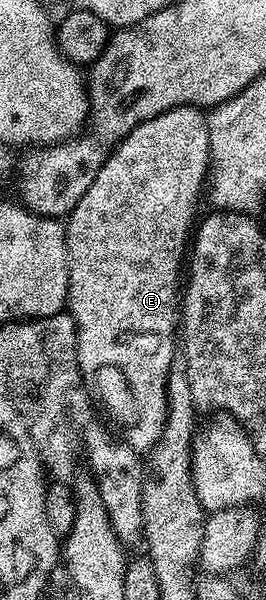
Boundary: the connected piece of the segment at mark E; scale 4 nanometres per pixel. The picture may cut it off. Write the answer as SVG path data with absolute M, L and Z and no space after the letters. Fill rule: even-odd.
M176 106L172 110L162 112L162 116L154 116L154 120L139 122L126 137L116 143L102 164L98 176L94 176L94 184L90 184L86 196L82 196L82 200L78 200L78 204L74 204L74 208L66 216L64 239L68 245L69 256L66 310L72 315L76 325L76 355L80 365L80 377L87 393L94 399L95 405L97 407L100 405L104 409L105 416L109 418L107 421L119 431L123 441L136 452L151 451L152 447L156 445L156 441L160 439L160 433L168 415L168 377L172 367L172 358L178 353L178 291L182 286L180 261L183 258L185 261L186 251L190 246L190 235L193 233L194 223L198 218L196 197L202 194L206 186L206 179L210 174L209 152L208 120L195 106Z

